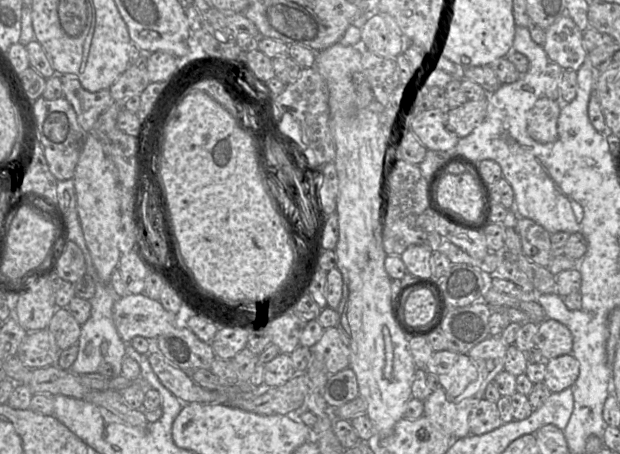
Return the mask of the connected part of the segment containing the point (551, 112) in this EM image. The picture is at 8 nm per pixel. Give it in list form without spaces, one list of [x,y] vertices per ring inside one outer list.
[[[539,98],[528,114],[528,133],[540,143],[554,142],[558,138],[558,118],[562,109],[562,102]]]

